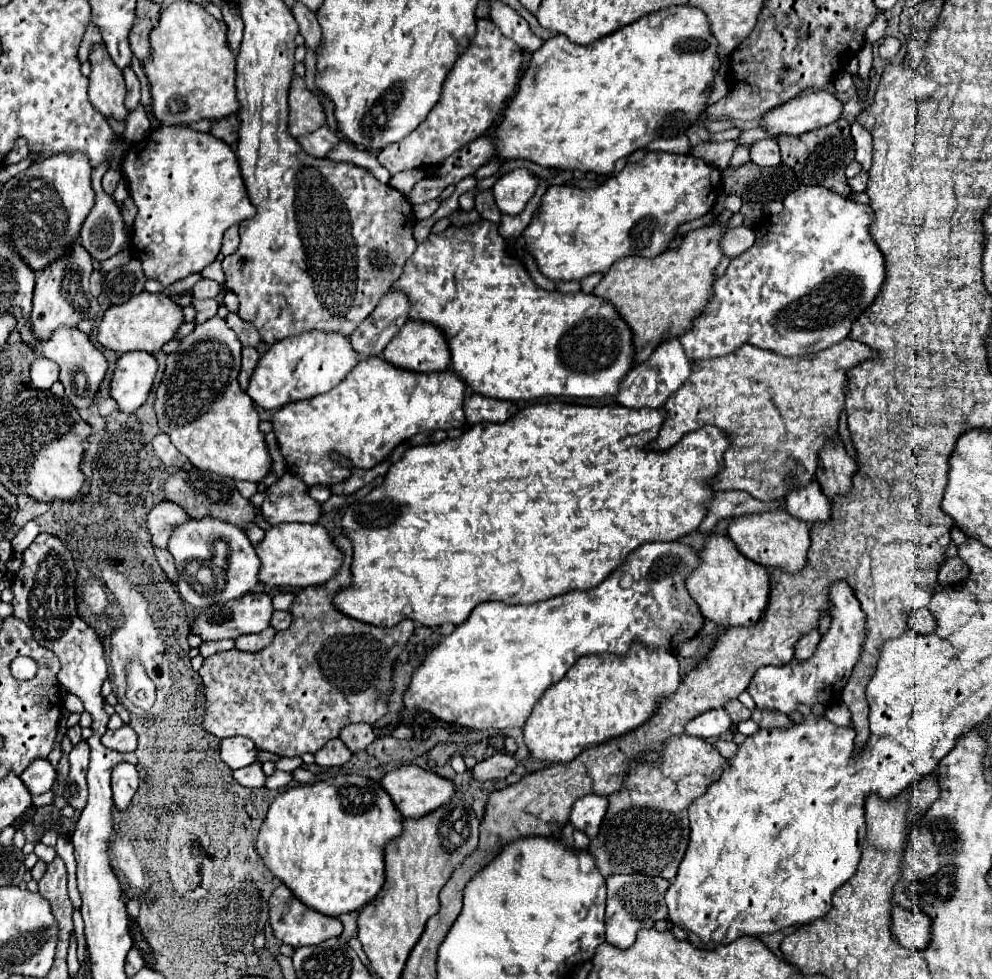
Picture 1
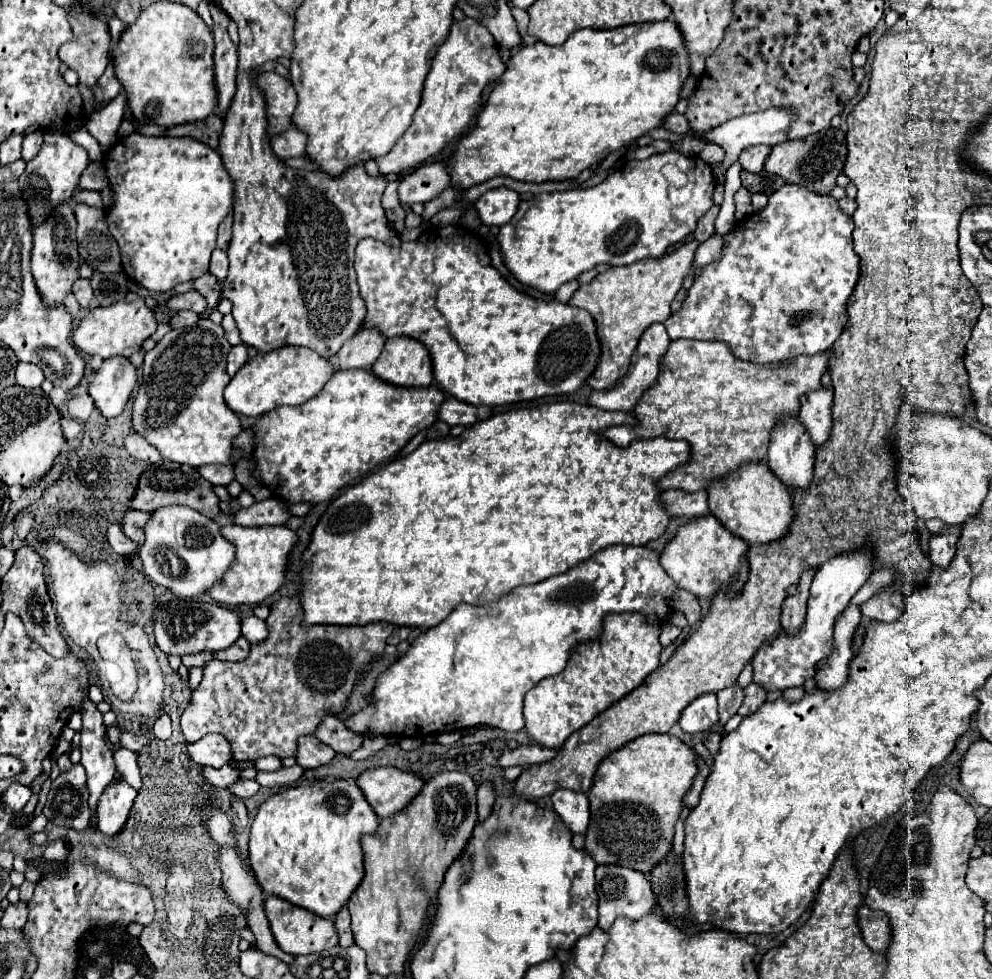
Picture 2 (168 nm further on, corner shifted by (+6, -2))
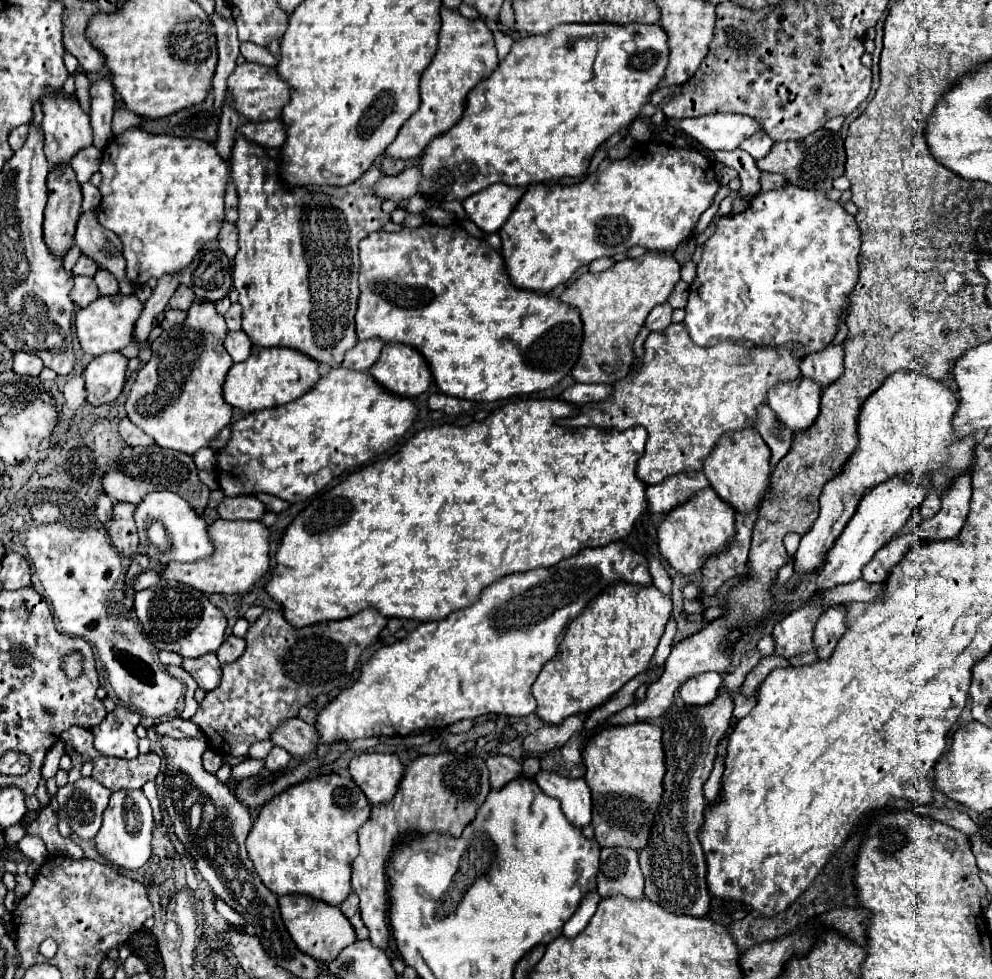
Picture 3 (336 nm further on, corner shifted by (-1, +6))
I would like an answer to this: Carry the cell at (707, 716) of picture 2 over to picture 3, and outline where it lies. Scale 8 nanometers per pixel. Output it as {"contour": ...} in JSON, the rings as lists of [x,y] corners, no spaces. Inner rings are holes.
{"contour":[[[706,672],[688,680],[680,688],[680,696],[686,702],[686,706],[708,706],[716,700],[720,684],[722,676],[718,672]]]}

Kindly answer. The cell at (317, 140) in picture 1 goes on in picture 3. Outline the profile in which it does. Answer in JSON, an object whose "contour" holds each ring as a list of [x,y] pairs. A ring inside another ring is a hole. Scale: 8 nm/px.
{"contour":[[[282,120],[272,122],[246,122],[238,128],[248,140],[266,146],[266,148],[280,148],[286,142],[286,128]]]}

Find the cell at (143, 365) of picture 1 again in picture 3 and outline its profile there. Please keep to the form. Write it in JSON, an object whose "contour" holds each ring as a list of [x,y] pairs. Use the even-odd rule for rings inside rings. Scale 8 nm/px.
{"contour":[[[120,352],[102,354],[84,370],[88,402],[94,406],[112,404],[124,390],[128,358]]]}

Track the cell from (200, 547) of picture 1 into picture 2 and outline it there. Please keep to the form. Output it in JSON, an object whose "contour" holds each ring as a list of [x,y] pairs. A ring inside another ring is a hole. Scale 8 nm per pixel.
{"contour":[[[165,506],[153,510],[145,524],[145,542],[139,558],[147,580],[173,590],[173,594],[191,598],[201,596],[211,584],[219,582],[235,558],[235,548],[221,532],[219,524],[187,506]]]}

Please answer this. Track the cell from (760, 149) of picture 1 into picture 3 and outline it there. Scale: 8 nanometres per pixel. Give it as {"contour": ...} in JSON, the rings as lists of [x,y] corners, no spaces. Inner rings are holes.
{"contour":[[[760,134],[760,136],[750,136],[748,140],[744,140],[744,144],[740,144],[740,148],[746,150],[754,160],[760,160],[770,152],[772,144],[774,144],[774,140],[768,134]]]}

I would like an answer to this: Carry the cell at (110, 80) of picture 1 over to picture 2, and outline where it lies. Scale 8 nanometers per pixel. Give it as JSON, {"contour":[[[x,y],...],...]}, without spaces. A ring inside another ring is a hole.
{"contour":[[[75,2],[71,8],[67,8],[67,16],[73,28],[73,40],[69,40],[67,44],[63,44],[59,48],[59,58],[73,68],[79,74],[79,82],[93,88],[97,78],[101,76],[101,72],[107,68],[109,64],[109,48],[111,48],[111,34],[109,34],[109,26],[103,18],[99,18],[97,14],[93,14],[89,10],[89,6]]]}

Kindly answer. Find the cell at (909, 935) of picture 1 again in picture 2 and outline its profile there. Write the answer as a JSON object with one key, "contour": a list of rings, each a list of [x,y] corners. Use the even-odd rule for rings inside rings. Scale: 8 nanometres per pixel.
{"contour":[[[861,906],[857,910],[857,920],[865,944],[875,952],[885,952],[891,932],[889,918],[879,910],[869,910],[867,906]]]}

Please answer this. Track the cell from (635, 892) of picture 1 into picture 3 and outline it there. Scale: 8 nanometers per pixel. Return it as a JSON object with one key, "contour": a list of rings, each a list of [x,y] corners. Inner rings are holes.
{"contour":[[[602,848],[600,854],[600,876],[598,876],[600,898],[626,896],[644,898],[644,874],[638,864],[638,854],[628,848]]]}

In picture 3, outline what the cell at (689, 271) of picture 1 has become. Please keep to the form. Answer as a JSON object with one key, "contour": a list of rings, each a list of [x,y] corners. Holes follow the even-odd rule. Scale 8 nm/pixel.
{"contour":[[[650,250],[638,258],[626,258],[616,262],[612,268],[598,272],[598,274],[582,274],[572,286],[568,286],[562,292],[562,300],[566,304],[572,304],[580,310],[580,316],[584,320],[584,344],[582,344],[582,356],[576,362],[576,368],[572,370],[572,376],[576,382],[614,382],[614,380],[622,380],[628,376],[632,364],[634,364],[634,338],[638,336],[646,316],[650,314],[650,310],[658,304],[664,304],[670,296],[670,292],[674,290],[674,286],[680,282],[680,270],[682,264],[674,258],[674,252],[658,252],[658,250]],[[604,366],[610,366],[612,372],[606,372]]]}

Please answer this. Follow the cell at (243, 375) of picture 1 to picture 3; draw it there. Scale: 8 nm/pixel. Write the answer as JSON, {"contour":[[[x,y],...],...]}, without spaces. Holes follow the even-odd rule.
{"contour":[[[242,330],[240,332],[228,332],[224,346],[226,346],[226,350],[228,350],[228,354],[232,356],[234,362],[246,360],[250,356],[250,350],[252,350],[252,342]]]}

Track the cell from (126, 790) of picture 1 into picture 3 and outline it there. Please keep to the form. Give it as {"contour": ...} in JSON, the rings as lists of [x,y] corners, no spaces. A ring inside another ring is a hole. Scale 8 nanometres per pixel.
{"contour":[[[120,790],[110,796],[110,804],[104,812],[102,828],[96,834],[98,852],[112,864],[128,870],[140,868],[150,858],[150,836],[152,836],[152,808],[142,790]]]}

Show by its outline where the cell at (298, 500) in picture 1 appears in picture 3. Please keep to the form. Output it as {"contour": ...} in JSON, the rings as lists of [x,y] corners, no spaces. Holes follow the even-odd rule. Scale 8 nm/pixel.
{"contour":[[[256,496],[224,498],[218,506],[218,516],[224,520],[260,520],[266,514],[266,506]]]}

